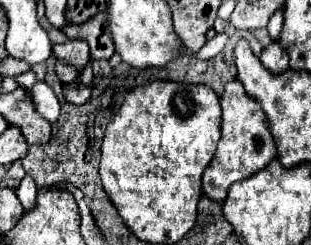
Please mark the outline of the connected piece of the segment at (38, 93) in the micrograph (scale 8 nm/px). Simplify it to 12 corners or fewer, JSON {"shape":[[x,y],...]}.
{"shape":[[37,82],[31,100],[37,112],[55,124],[61,106],[55,92]]}

